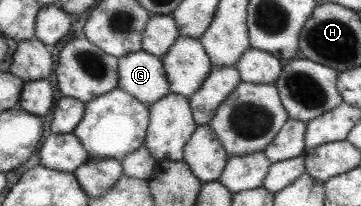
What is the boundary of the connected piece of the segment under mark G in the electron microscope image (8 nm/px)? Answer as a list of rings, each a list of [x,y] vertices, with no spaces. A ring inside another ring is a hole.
[[[143,50],[117,59],[117,87],[147,107],[169,93],[162,61]]]

